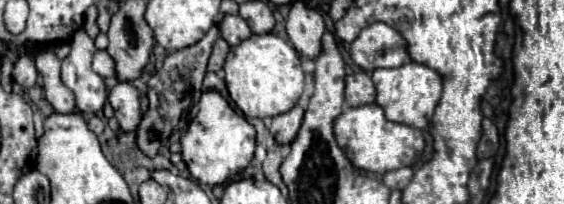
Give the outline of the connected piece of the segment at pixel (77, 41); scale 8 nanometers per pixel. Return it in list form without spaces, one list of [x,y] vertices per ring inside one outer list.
[[[79,29],[72,37],[72,53],[62,61],[62,83],[76,95],[76,109],[80,113],[98,113],[106,99],[104,79],[92,71],[92,59],[96,50],[94,40],[85,30]]]

